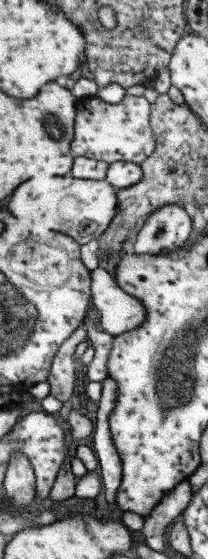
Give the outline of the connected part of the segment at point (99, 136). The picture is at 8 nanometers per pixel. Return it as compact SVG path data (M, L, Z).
M126 95L116 104L107 103L97 96L79 98L76 103L72 155L106 163L132 162L140 165L156 149L156 138L150 127L150 111L151 105L143 96Z

